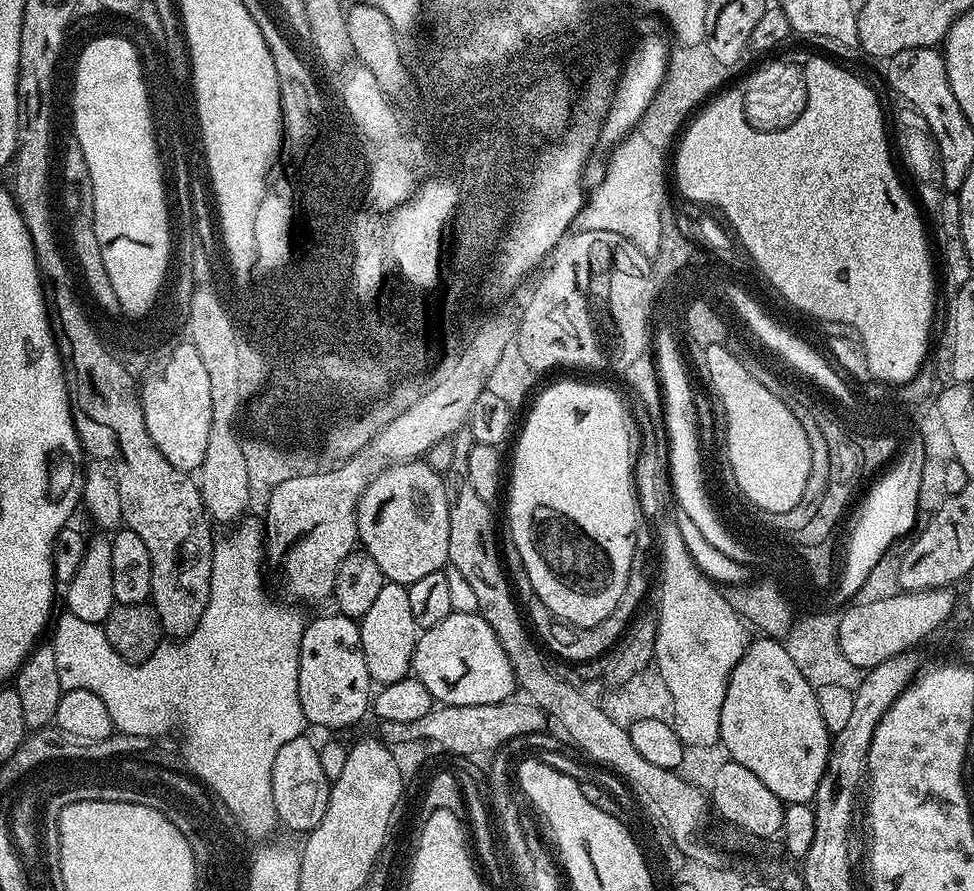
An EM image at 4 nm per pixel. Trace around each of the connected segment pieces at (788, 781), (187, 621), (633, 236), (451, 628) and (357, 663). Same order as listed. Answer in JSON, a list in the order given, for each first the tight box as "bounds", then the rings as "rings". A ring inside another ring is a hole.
[{"bounds":[720,638,830,805],"rings":[[[759,638],[753,639],[749,643],[748,651],[745,652],[743,658],[734,666],[734,670],[728,679],[728,689],[726,690],[726,698],[722,702],[722,718],[720,719],[720,743],[726,746],[726,749],[732,755],[733,761],[742,766],[746,766],[746,770],[750,770],[753,774],[758,774],[758,778],[762,778],[762,782],[766,782],[766,786],[770,786],[770,790],[774,790],[774,794],[778,794],[778,798],[783,800],[785,805],[790,804],[807,804],[815,801],[818,784],[822,782],[822,776],[828,766],[828,750],[830,747],[830,733],[823,721],[822,710],[819,709],[819,698],[817,689],[803,677],[802,671],[794,664],[790,654],[787,652],[785,645],[779,639]]]},{"bounds":[36,262,214,638],"rings":[[[36,262],[36,264],[40,267],[41,277],[50,285],[50,304],[54,309],[54,324],[58,329],[59,339],[62,341],[60,344],[60,358],[64,361],[64,371],[68,378],[68,394],[72,402],[72,420],[76,423],[76,432],[80,436],[81,445],[91,459],[109,463],[109,466],[112,468],[111,479],[114,481],[114,492],[120,495],[120,510],[118,509],[119,519],[121,521],[124,519],[124,521],[122,521],[123,527],[134,530],[134,534],[138,534],[138,538],[142,538],[142,543],[146,545],[146,550],[150,554],[150,574],[152,575],[150,603],[152,607],[156,609],[156,613],[160,619],[161,629],[163,629],[167,635],[169,632],[169,634],[172,635],[169,637],[172,638],[186,637],[196,629],[198,622],[202,618],[202,614],[206,610],[206,602],[210,602],[210,578],[212,577],[214,535],[212,536],[211,526],[213,527],[213,525],[210,523],[208,512],[205,511],[204,500],[201,496],[197,481],[193,479],[189,473],[183,472],[180,468],[175,468],[162,454],[162,450],[158,450],[154,438],[150,438],[148,427],[146,426],[146,418],[143,414],[141,393],[138,391],[137,381],[132,381],[131,374],[112,357],[111,350],[100,341],[100,336],[96,333],[95,326],[88,321],[88,316],[84,313],[83,306],[76,301],[76,296],[72,293],[71,286],[68,285],[69,265],[67,263],[58,264],[58,262],[44,262],[44,265],[42,265],[42,262]]]},{"bounds":[578,134,668,258],"rings":[[[631,134],[611,149],[608,169],[596,189],[591,189],[578,219],[581,232],[602,230],[618,234],[637,253],[648,258],[658,254],[666,213],[664,199],[668,196],[668,180],[664,177],[664,152],[659,143],[642,134]]]},{"bounds":[412,612,517,707],"rings":[[[451,612],[438,626],[423,629],[416,641],[416,652],[412,656],[412,672],[417,680],[430,690],[433,701],[454,707],[478,707],[480,704],[503,704],[513,691],[517,691],[516,674],[510,658],[502,648],[502,642],[494,630],[479,614]]]},{"bounds":[298,614,374,728],"rings":[[[339,614],[309,619],[298,662],[298,698],[305,721],[320,728],[348,728],[367,714],[371,696],[373,699],[374,681],[370,670],[366,670],[359,623]]]}]

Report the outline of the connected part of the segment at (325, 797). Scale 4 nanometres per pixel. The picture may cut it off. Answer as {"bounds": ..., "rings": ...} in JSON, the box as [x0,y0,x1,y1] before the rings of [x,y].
{"bounds":[272,735,332,832],"rings":[[[307,735],[286,742],[286,746],[278,750],[272,767],[272,797],[276,818],[281,825],[285,824],[292,832],[312,832],[318,822],[326,818],[331,793],[332,781],[328,780],[326,770],[322,768],[320,749],[307,740]]]}

